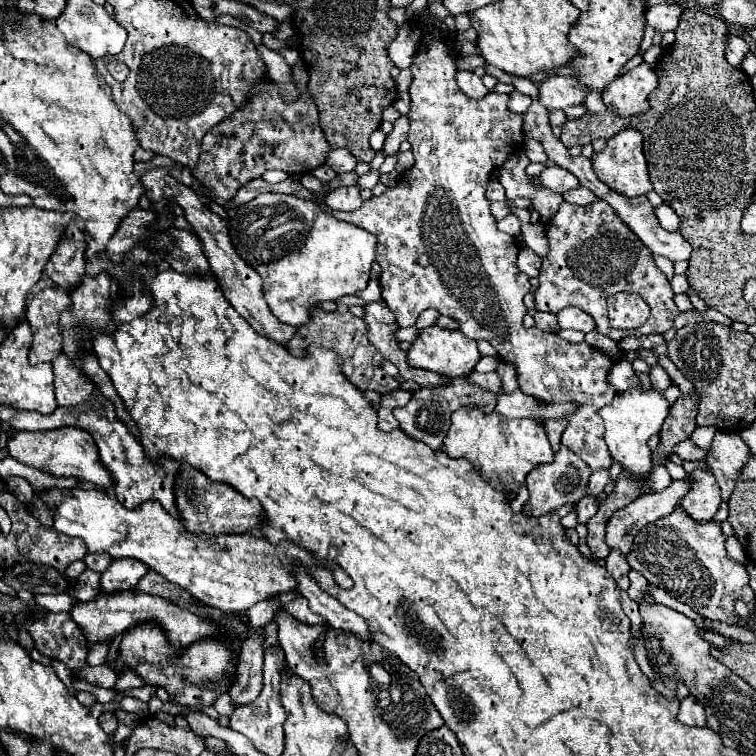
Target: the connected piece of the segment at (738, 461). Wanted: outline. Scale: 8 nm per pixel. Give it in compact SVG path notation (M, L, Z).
M719 431L715 435L711 443L711 451L705 461L713 469L719 481L723 501L729 499L739 479L739 469L743 469L743 465L747 465L749 459L751 459L751 451L747 449L747 443L737 433Z

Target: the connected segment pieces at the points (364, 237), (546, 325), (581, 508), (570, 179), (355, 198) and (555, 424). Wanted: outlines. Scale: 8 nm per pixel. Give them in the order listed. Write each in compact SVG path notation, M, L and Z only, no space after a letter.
M261 193L261 195L257 195L257 197L251 199L249 203L241 205L241 207L235 211L235 215L229 219L229 235L231 235L231 241L233 241L235 249L237 249L237 253L261 275L261 279L263 279L263 295L265 295L265 301L267 301L271 313L273 313L279 321L283 321L283 323L287 323L287 325L293 325L293 327L305 325L305 323L309 321L309 309L315 307L317 303L321 303L321 301L335 301L335 299L339 299L339 297L343 297L343 295L355 295L359 289L365 289L367 283L369 283L371 265L377 261L377 257L375 257L375 253L377 253L375 235L371 235L371 233L367 233L365 229L355 227L355 225L351 225L351 223L347 223L347 221L337 219L337 217L333 217L331 213L325 213L325 211L319 207L317 201L303 199L303 197L297 197L297 195L285 195L285 193Z
M537 311L533 317L535 317L535 327L539 327L539 329L543 329L543 331L553 331L553 333L557 333L557 331L559 331L557 315Z
M585 495L585 497L575 505L575 509L577 509L577 521L579 521L579 523L585 523L587 519L593 517L593 513L599 509L597 499L599 499L599 497L587 497L587 495Z
M557 165L545 167L545 171L539 175L539 181L543 187L557 191L557 193L565 193L569 189L579 187L579 179L573 173L569 173L567 169L557 167Z
M337 187L323 199L323 203L337 211L355 211L363 203L363 199L359 187Z
M547 419L547 421L545 421L545 427L547 427L549 443L551 443L553 451L557 453L557 451L559 451L559 445L561 445L561 435L563 435L563 429L567 427L567 419Z

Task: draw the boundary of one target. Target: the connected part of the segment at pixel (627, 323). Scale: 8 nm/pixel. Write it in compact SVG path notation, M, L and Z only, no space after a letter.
M637 293L609 297L609 319L617 329L635 329L649 319L649 305Z

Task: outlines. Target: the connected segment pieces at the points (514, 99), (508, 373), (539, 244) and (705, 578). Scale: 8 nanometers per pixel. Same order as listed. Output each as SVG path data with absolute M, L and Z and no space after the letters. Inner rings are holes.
M517 91L511 93L511 101L509 101L509 109L511 109L511 111L515 111L515 113L525 113L529 105L531 105L531 97L527 97L527 95L523 95L523 93L517 93Z
M499 363L499 377L501 377L501 387L505 389L505 393L511 393L513 389L517 389L517 371L513 365L509 363Z
M507 199L509 207L511 207L511 213L515 213L519 219L521 219L521 231L523 231L523 237L525 237L525 245L537 255L537 257L545 257L549 253L549 241L547 241L547 235L545 235L545 227L541 223L537 225L531 225L529 223L529 211L525 209L515 209L511 205L511 201Z
M677 505L671 515L659 517L659 521L639 531L635 537L635 549L627 555L627 563L647 581L667 589L675 599L697 609L701 615L729 625L743 625L743 621L735 617L733 603L735 599L743 599L751 605L755 593L749 587L749 573L745 565L727 557L725 539L727 537L717 521L711 519L705 523L695 523L687 517L687 513L683 513L683 507Z

